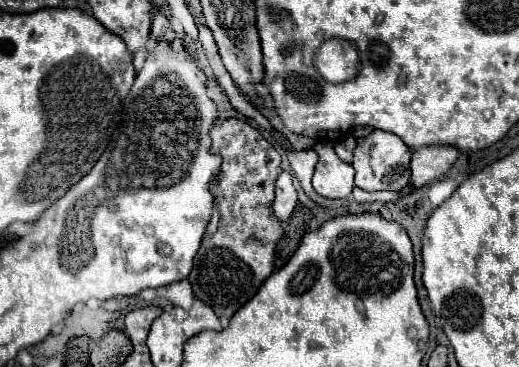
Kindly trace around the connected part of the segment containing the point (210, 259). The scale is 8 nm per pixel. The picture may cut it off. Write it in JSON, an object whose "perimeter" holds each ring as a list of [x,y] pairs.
{"perimeter":[[[246,119],[218,121],[210,129],[210,139],[210,151],[222,157],[220,173],[210,183],[214,207],[220,211],[220,225],[216,233],[202,239],[188,279],[194,295],[208,303],[218,317],[232,317],[274,271],[276,245],[284,235],[280,219],[272,213],[274,183],[282,173],[282,157]]]}

